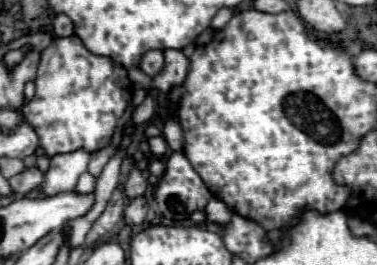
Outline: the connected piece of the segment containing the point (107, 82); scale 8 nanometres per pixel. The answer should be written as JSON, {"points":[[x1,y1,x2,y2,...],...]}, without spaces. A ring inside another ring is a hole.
{"points":[[78,36,56,38,40,54,36,94,22,108,22,118,38,134,46,156,74,152,78,148,96,152,110,142,130,98,132,82,124,66,90,54]]}

